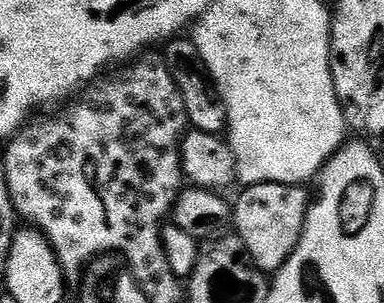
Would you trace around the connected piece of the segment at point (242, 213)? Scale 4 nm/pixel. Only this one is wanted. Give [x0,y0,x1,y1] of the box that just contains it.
[233,185,309,275]

